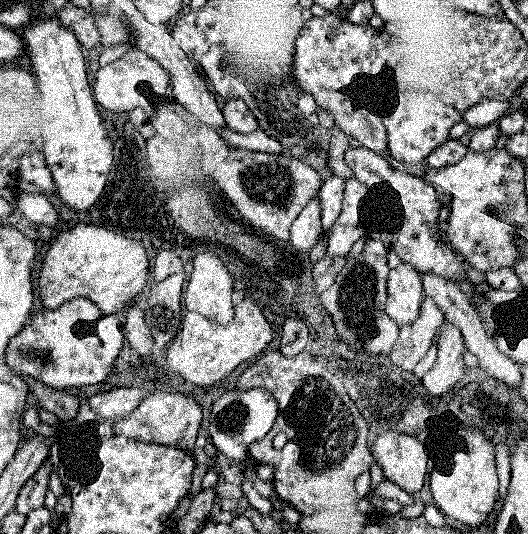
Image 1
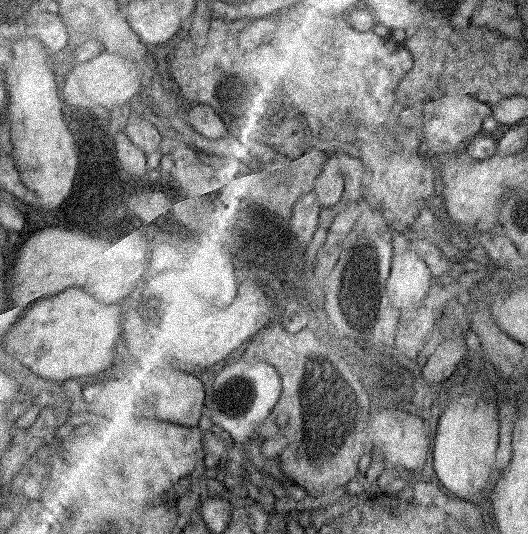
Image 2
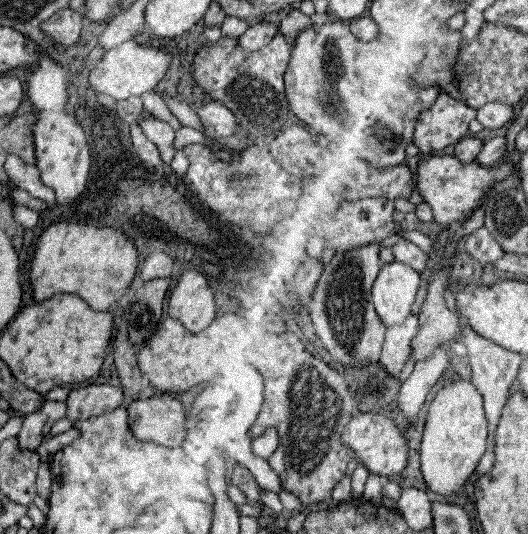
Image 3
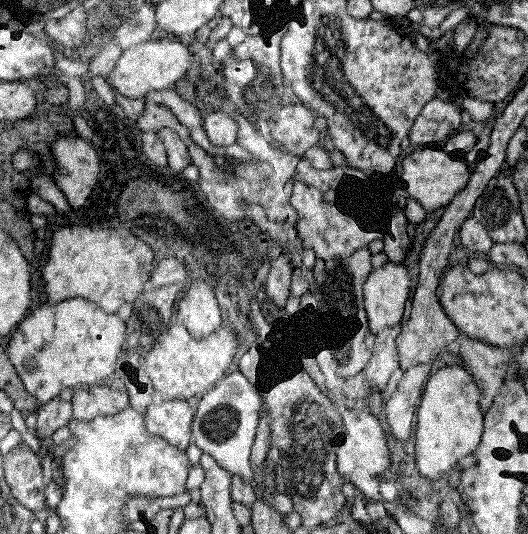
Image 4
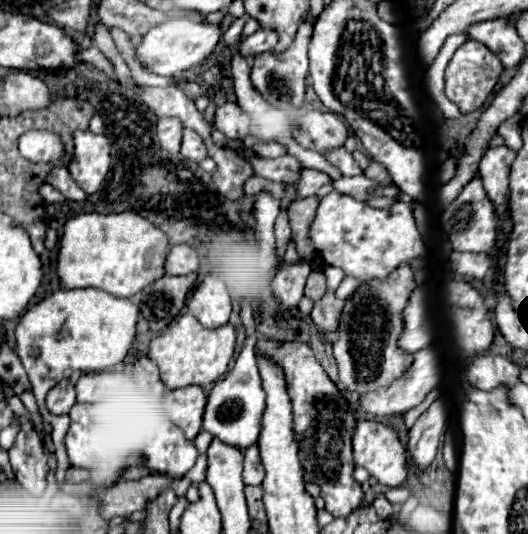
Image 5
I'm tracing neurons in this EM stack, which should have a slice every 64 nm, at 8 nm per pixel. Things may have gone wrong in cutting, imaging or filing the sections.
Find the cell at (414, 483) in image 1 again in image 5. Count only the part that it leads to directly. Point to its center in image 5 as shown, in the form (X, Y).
(376, 447)

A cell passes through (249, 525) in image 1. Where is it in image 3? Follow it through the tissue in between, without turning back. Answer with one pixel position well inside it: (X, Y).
(249, 526)

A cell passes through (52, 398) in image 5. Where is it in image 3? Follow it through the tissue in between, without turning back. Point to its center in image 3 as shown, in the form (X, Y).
(36, 426)

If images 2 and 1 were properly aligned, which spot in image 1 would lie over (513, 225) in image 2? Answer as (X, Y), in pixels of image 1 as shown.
(510, 247)

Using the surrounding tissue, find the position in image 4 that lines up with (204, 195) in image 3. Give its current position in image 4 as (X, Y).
(211, 199)

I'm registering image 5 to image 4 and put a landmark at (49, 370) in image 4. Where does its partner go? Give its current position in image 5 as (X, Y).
(54, 357)

